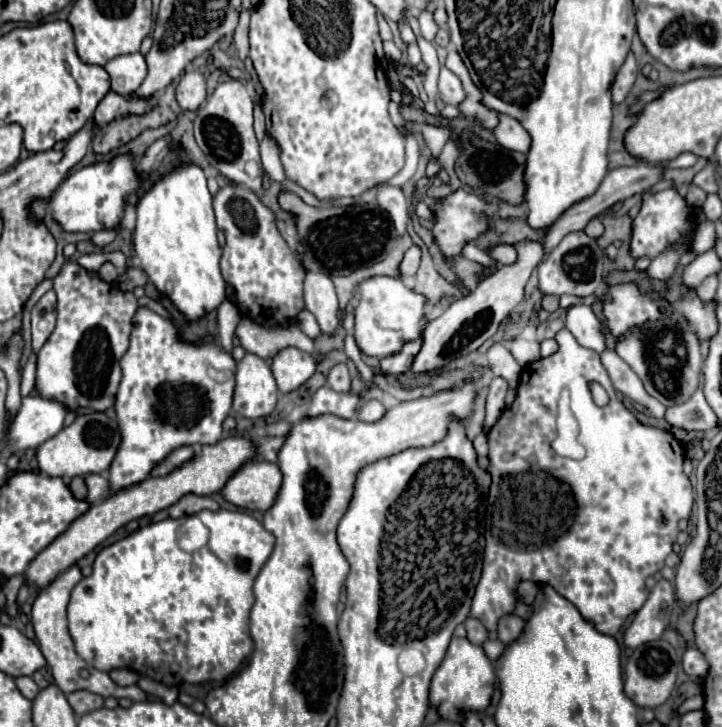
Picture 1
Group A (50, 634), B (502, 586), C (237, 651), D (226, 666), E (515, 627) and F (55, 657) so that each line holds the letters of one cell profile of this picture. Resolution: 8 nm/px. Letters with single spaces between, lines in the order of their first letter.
A F
B
C D
E

